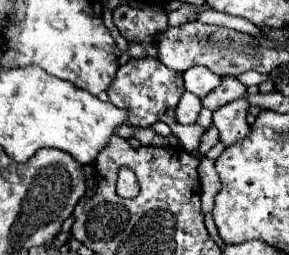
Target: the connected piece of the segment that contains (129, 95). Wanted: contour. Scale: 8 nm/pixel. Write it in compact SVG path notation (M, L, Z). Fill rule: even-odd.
M147 57L147 59L133 59L129 63L125 63L123 67L119 67L113 85L109 85L107 95L109 101L117 107L125 107L129 109L129 125L139 125L139 127L147 127L156 121L165 121L173 133L177 135L179 143L183 149L193 151L199 147L199 137L203 135L205 129L201 127L185 127L185 125L177 125L173 121L175 117L175 107L179 97L185 93L183 87L183 73L179 71L171 71L167 69L161 61L157 61L155 57Z

